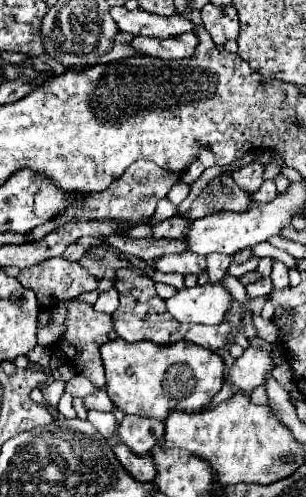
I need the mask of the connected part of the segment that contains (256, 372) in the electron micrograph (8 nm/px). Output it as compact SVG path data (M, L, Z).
M249 346L241 358L235 360L235 364L229 370L229 380L241 388L243 392L251 392L255 386L265 384L267 374L271 374L271 370L275 368L275 360L271 356L271 352L263 350L263 348L255 348Z

